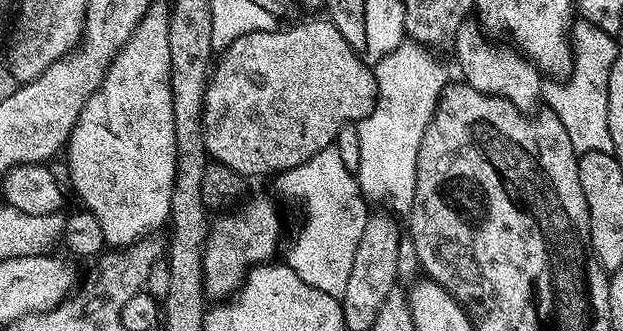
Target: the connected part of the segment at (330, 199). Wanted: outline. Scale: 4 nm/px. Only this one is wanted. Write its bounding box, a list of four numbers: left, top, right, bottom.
[274,40,449,299]

